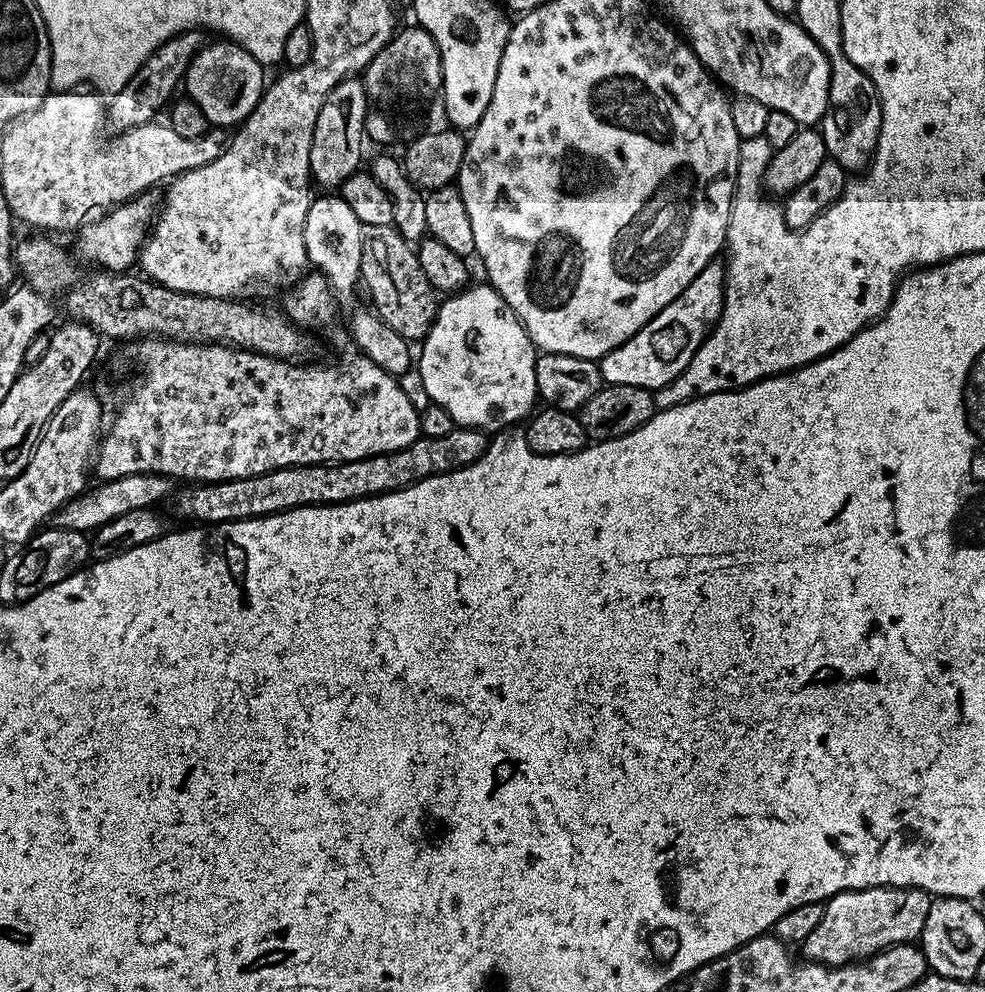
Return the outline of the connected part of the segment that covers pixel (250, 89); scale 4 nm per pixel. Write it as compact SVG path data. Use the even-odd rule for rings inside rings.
M231 42L205 43L188 64L182 81L187 99L192 100L206 114L209 125L236 126L256 109L266 87L265 65L259 64L245 48Z

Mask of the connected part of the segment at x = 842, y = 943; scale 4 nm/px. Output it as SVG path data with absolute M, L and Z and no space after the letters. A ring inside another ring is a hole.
M851 888L824 904L822 922L802 945L802 956L813 964L854 964L895 944L919 941L933 897L921 888Z

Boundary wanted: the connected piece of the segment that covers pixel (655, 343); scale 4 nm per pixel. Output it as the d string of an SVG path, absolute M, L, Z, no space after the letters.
M713 262L706 265L646 326L642 326L624 344L619 344L612 352L600 357L600 373L604 384L621 384L622 386L642 386L649 390L665 388L683 374L686 366L700 349L704 337L720 318L724 308L724 274L723 263Z

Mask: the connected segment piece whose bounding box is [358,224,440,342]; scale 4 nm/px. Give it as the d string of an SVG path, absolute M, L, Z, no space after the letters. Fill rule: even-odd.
M393 225L361 227L362 254L360 257L359 277L362 284L365 284L374 305L376 314L383 318L388 326L400 337L409 342L420 342L427 336L436 320L439 301L437 293L434 292L427 281L425 271L415 253L415 249L404 240ZM388 236L392 236L392 244L396 248L404 248L404 256L392 256L388 260L388 252L368 252L372 244L388 244ZM384 256L384 260L380 260Z

